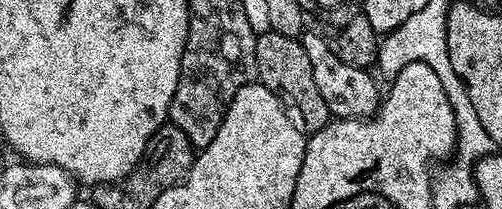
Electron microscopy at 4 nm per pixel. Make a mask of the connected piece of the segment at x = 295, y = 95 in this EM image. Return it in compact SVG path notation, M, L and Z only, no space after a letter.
M271 30L261 32L256 38L256 75L259 83L267 86L280 99L284 113L298 126L298 130L311 134L322 130L333 119L332 112L322 99L314 82L314 70L306 55L303 43L295 36L278 34Z

